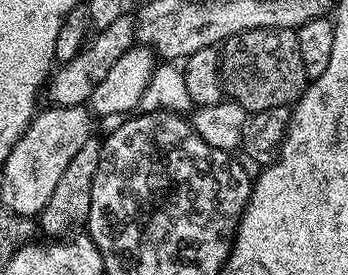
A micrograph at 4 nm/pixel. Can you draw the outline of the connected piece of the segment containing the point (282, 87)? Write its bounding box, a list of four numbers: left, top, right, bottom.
[220,28,310,114]

